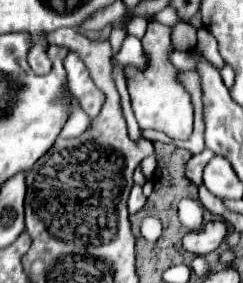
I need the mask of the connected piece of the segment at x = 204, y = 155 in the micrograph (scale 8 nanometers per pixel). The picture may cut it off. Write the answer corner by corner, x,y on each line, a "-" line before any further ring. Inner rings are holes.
206,148
204,152
192,156
190,162
186,164
186,176
188,176
194,184
200,184
200,182
202,182
202,172
204,172
206,164
208,164
212,158
214,158
214,152
208,150
208,148

